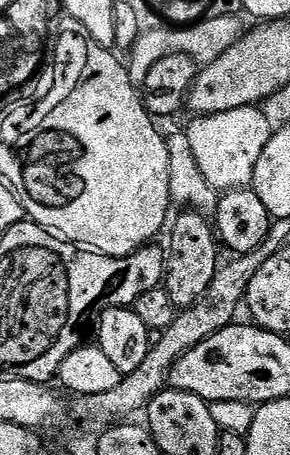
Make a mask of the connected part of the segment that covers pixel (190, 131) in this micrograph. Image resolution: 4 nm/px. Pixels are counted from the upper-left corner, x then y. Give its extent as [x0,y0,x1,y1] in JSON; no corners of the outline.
[184,105,274,192]

